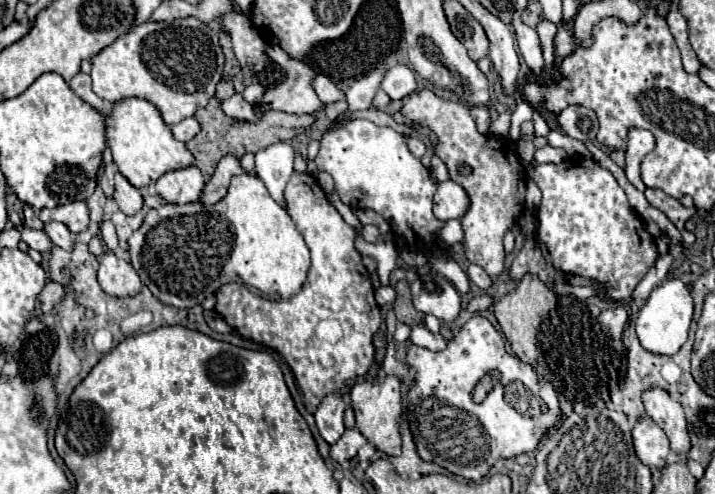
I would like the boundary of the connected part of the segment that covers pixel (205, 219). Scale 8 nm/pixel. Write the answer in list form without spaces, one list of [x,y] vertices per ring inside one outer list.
[[[256,173],[234,177],[226,197],[212,207],[204,207],[196,201],[188,205],[162,205],[150,209],[142,227],[128,239],[128,245],[132,267],[142,283],[146,283],[162,303],[178,309],[200,305],[206,297],[214,295],[224,283],[228,283],[224,277],[226,273],[236,273],[244,285],[256,289],[266,299],[290,299],[300,291],[310,267],[310,253],[300,231],[286,209],[270,197],[266,185]]]

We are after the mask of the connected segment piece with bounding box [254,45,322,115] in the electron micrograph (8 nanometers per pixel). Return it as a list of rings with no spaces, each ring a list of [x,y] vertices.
[[[268,45],[266,53],[288,73],[288,77],[274,87],[268,87],[254,111],[284,111],[292,115],[306,115],[322,109],[322,101],[310,85],[314,71],[306,63],[290,59],[278,45]]]

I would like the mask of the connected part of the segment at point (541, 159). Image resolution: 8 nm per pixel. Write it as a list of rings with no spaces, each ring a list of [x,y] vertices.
[[[550,145],[536,149],[536,155],[534,155],[536,163],[562,163],[564,159],[566,159],[566,151],[550,147]]]

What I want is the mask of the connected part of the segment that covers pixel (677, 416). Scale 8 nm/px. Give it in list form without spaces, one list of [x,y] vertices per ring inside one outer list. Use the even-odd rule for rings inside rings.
[[[648,387],[642,393],[642,401],[644,401],[646,413],[668,435],[672,451],[678,453],[678,455],[686,453],[690,449],[690,439],[688,439],[688,429],[686,429],[686,419],[684,419],[682,405],[678,401],[674,401],[660,387]]]

